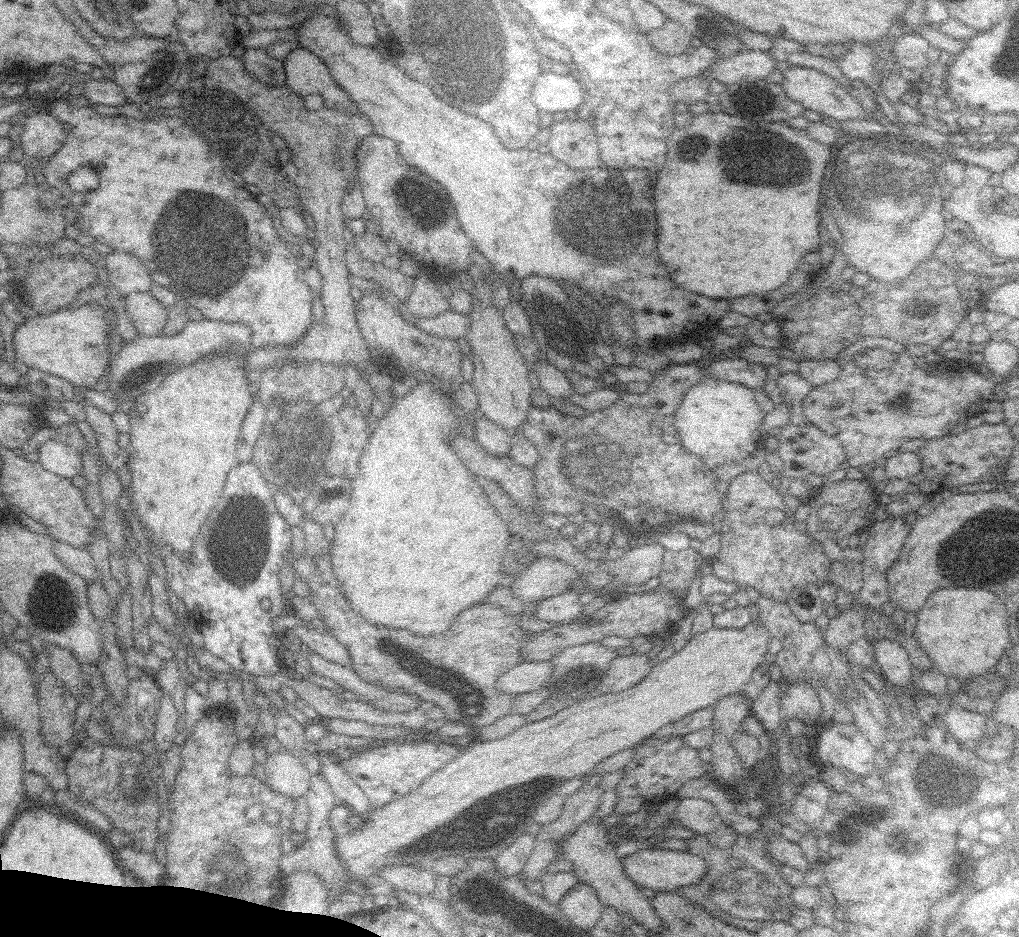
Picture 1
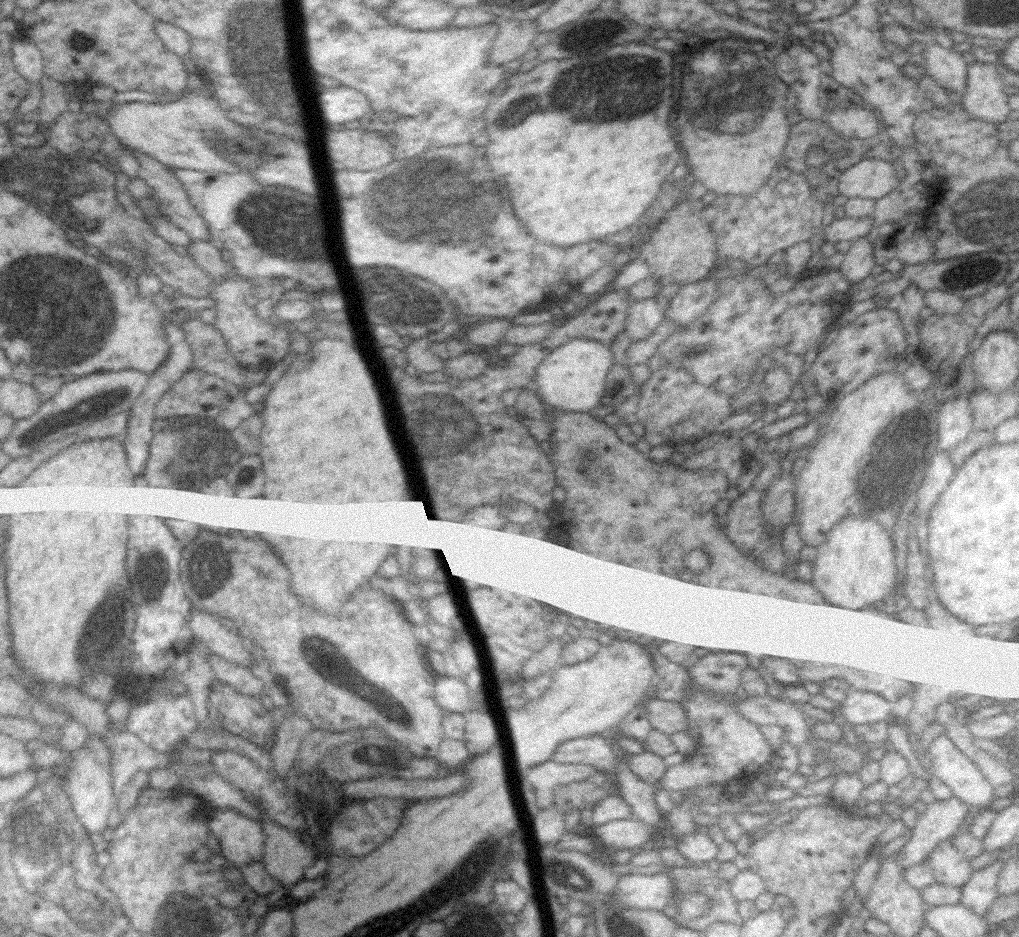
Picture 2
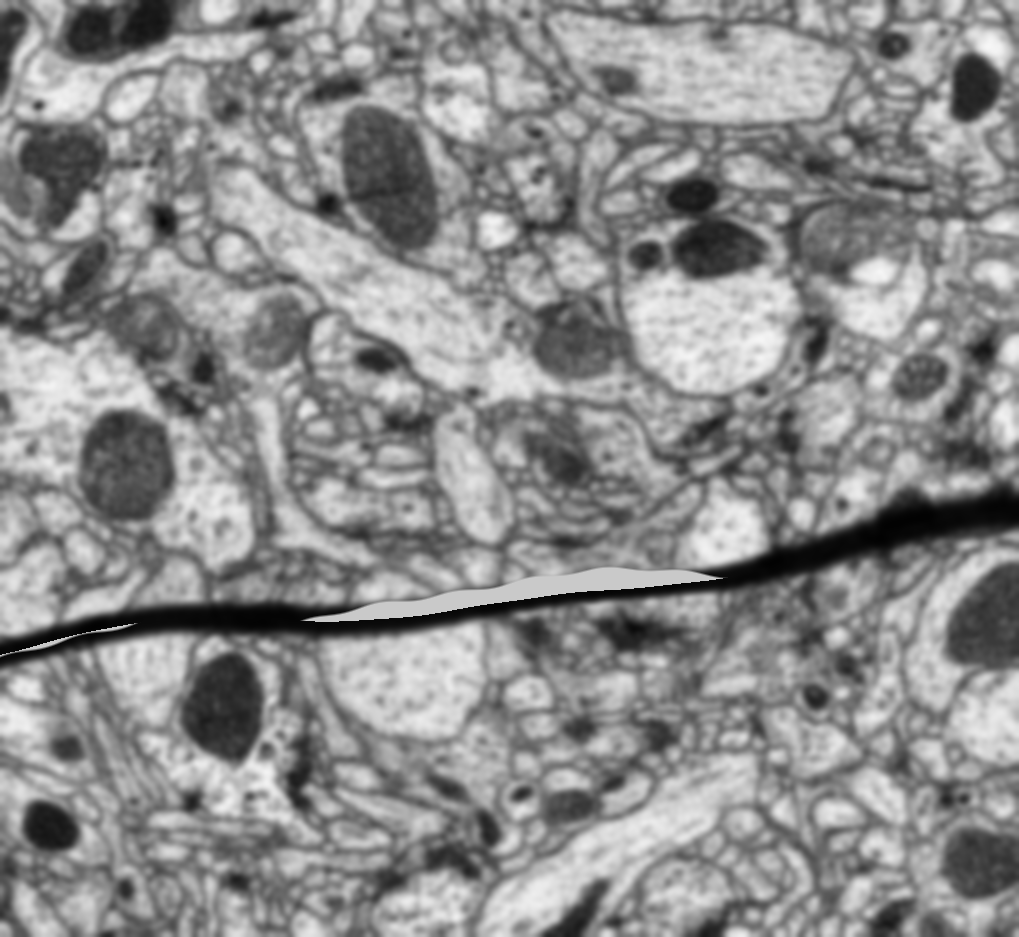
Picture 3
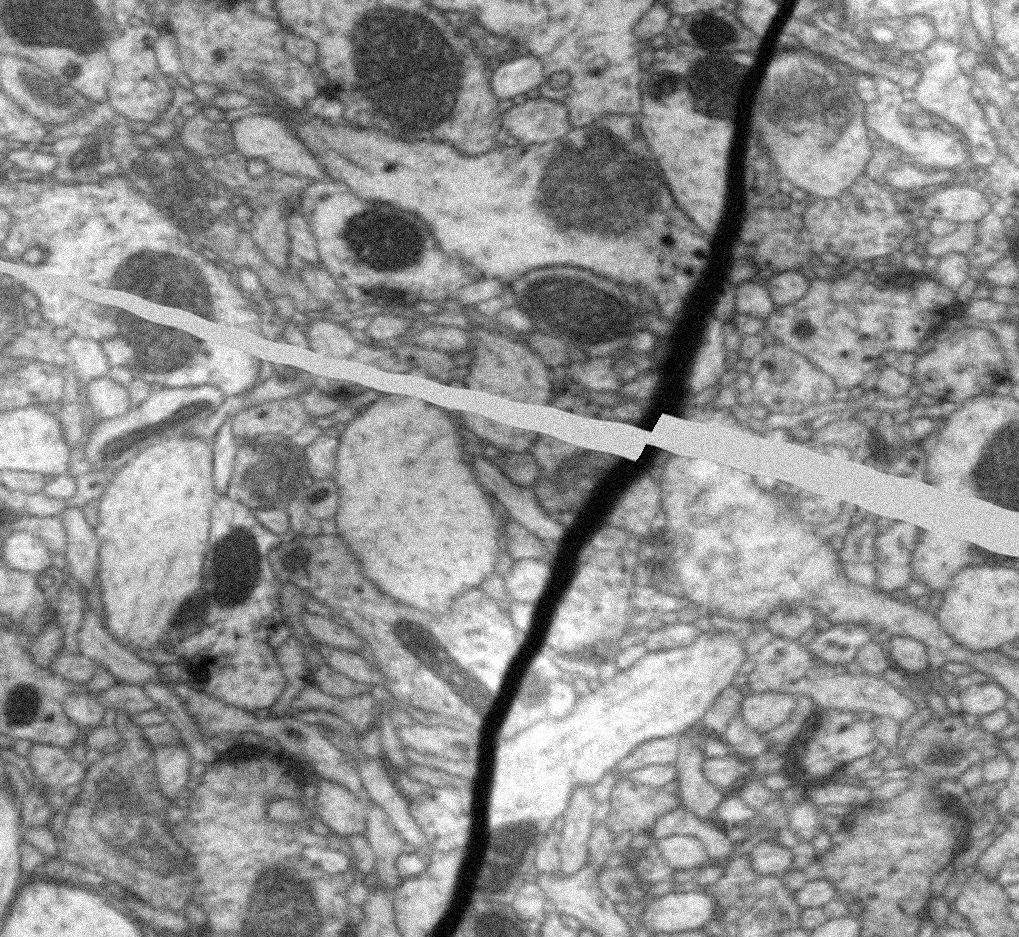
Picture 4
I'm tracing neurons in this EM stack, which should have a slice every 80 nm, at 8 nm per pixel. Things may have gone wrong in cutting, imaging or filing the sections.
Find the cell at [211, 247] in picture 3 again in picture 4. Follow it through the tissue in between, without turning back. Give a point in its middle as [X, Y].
[256, 136]

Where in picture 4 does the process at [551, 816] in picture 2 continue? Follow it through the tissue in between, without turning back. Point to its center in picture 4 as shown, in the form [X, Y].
[583, 898]

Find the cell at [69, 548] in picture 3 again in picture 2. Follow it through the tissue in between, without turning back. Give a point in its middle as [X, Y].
[19, 399]

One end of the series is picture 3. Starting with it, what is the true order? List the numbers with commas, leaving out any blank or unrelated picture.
3, 1, 4, 2

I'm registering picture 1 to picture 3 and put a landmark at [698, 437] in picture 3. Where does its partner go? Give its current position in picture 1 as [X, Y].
[690, 328]

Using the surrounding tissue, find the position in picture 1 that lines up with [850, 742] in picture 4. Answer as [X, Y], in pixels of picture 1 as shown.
[851, 750]

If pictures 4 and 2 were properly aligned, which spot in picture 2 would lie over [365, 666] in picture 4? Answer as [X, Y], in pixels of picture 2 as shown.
[274, 691]

